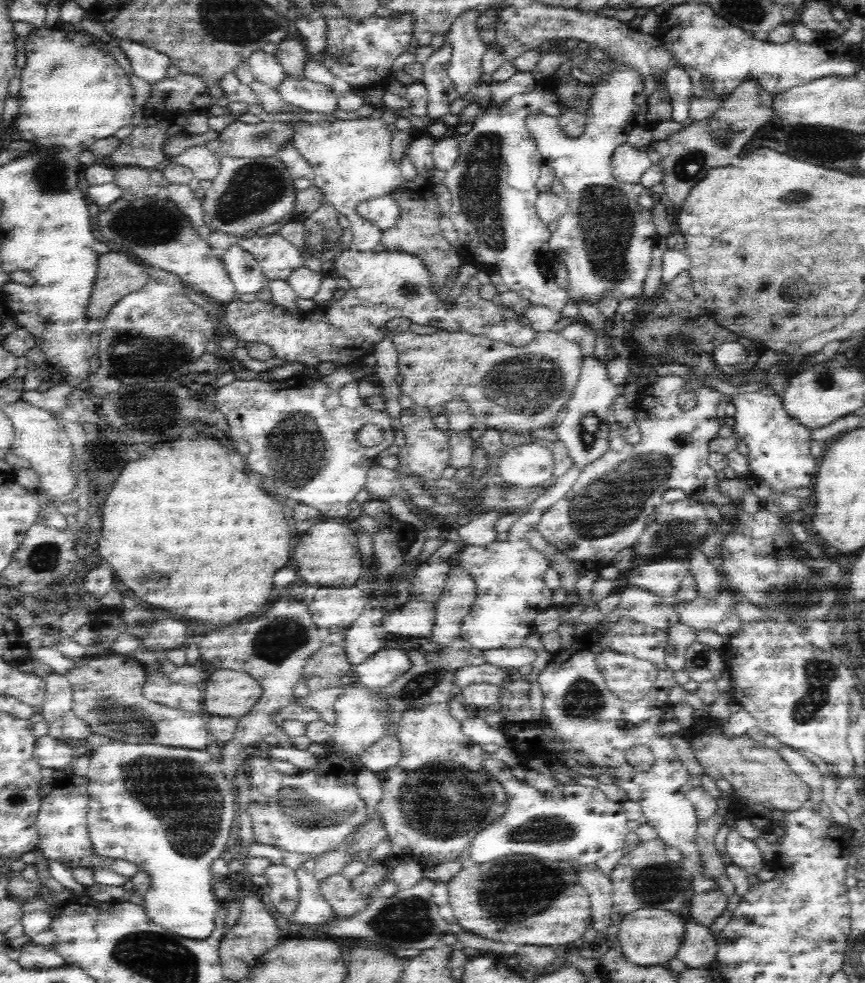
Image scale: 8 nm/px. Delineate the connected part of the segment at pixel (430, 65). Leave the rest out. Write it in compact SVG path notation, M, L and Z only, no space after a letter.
M445 38L444 44L436 49L430 55L430 58L426 59L426 62L423 62L424 74L422 83L427 90L427 116L425 120L427 120L430 124L434 122L443 122L443 116L446 116L446 114L449 113L450 104L459 97L455 84L448 76L446 70L444 70L444 67L442 67L446 64L446 62L449 62L450 57L452 56L452 51L452 46L447 43L447 38Z

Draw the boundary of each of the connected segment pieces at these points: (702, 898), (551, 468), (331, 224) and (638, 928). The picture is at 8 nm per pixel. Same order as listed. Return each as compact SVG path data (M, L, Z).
M716 888L706 893L694 893L690 898L690 918L692 922L710 926L726 908L728 897Z
M540 442L511 447L499 460L496 479L515 486L515 490L539 488L554 475L556 463L551 451Z
M323 196L319 207L303 222L304 243L299 248L302 256L318 259L322 263L337 258L343 251L339 215L336 207Z
M639 908L622 918L618 925L618 940L627 962L636 966L665 966L676 957L683 942L685 920L660 908Z

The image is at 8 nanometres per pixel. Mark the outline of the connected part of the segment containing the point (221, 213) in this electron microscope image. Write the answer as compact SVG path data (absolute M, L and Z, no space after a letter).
M220 155L219 161L219 173L201 200L203 219L210 232L220 231L240 238L280 223L292 212L296 191L290 171L279 158L239 159Z

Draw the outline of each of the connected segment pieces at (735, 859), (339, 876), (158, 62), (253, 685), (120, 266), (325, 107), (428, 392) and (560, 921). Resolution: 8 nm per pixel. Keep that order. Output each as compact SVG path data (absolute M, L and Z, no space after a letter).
M733 826L726 838L726 855L732 860L731 864L744 869L747 875L757 875L768 864L762 858L761 851L754 844L740 836Z
M342 870L320 881L320 892L336 917L349 917L363 910L370 900L352 890L350 880L342 874Z
M126 39L119 40L119 45L130 59L133 74L138 78L142 78L144 82L151 86L166 78L166 71L170 67L170 59L164 53Z
M218 667L203 685L204 715L241 719L261 699L263 686L248 673Z
M110 249L106 254L99 255L94 290L87 308L88 319L104 321L108 312L121 298L140 290L149 279L149 274L146 273L145 268L146 265L130 259L130 256L126 255L126 251Z
M286 77L277 90L286 103L316 114L337 114L338 97L327 86L306 78Z
M383 327L381 334L383 334L383 339L390 339L395 345L397 351L397 371L399 374L402 374L402 378L404 378L404 384L402 384L400 388L400 390L402 389L401 394L409 396L416 406L428 408L428 406L445 406L445 404L451 403L452 401L460 401L468 405L468 409L470 409L470 413L472 413L474 422L478 427L482 429L492 428L518 434L526 434L537 431L539 428L546 428L550 426L557 417L561 417L580 381L585 359L576 344L572 344L572 342L566 340L560 332L553 331L535 332L535 338L527 346L524 346L524 348L517 348L504 342L500 343L489 340L488 338L484 339L484 336L474 336L468 332L447 332L443 329L438 329L436 334L430 336L430 334L415 334L415 332L410 330L407 332L390 333L387 327Z
M516 854L487 864L467 863L462 869L457 870L447 887L455 921L470 933L504 944L514 942L516 946L560 946L573 943L574 940L580 942L586 928L593 924L588 891L576 884L576 880L568 872L560 868L554 870L550 868L550 864L544 864L544 861L536 860L532 856Z

